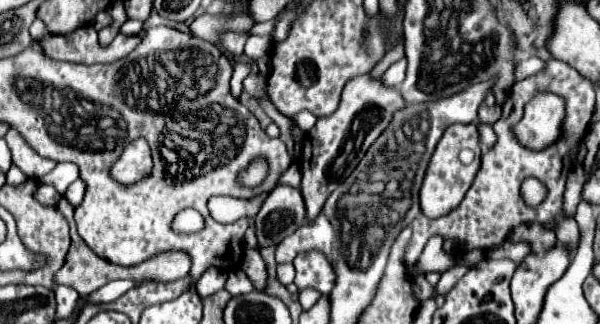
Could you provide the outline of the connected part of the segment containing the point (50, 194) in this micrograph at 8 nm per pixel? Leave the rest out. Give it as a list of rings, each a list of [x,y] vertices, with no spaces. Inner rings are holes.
[[[39,185],[37,191],[34,193],[34,197],[44,205],[57,205],[61,199],[61,195],[58,197],[58,192],[49,185]]]

